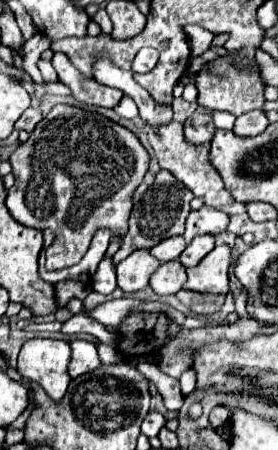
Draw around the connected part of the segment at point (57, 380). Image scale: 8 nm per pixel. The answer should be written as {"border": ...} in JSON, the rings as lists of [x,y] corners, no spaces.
{"border":[[[30,339],[18,355],[18,373],[44,387],[48,397],[60,401],[66,395],[70,375],[70,343],[60,339]]]}

